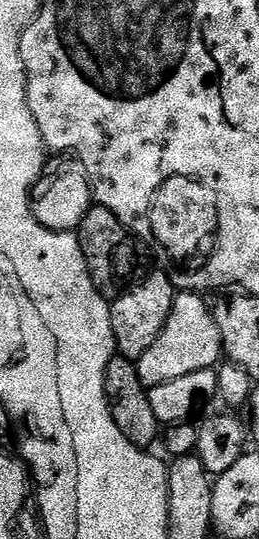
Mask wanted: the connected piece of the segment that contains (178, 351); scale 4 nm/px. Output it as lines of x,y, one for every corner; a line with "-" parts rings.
180,291
177,294
174,305
170,309
170,317
162,333
158,333
158,341
154,341
154,345
150,345
150,349
146,349
146,353
142,353
142,357
135,360
138,377
141,378
141,383
145,388
166,385
166,381
178,381
178,377
186,377
190,373
213,370
221,362
224,355
222,333
218,333
218,325
216,318
212,315
212,307
204,298
203,294
194,291

